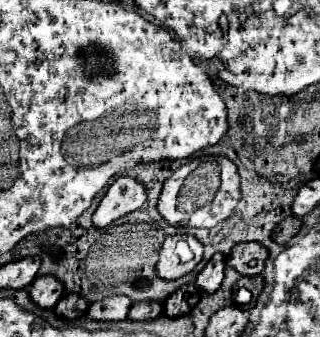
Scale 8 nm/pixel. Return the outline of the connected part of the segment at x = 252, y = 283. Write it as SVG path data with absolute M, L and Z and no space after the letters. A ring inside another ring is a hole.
M243 276L243 288L247 288L247 290L253 294L251 302L255 302L255 300L259 298L259 294L263 292L263 280L261 280L259 276L253 276L253 278Z

